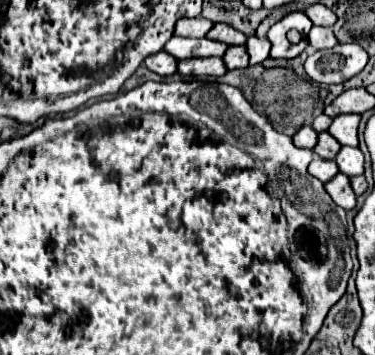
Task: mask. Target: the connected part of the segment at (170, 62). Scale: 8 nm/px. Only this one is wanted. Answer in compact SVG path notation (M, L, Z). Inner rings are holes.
M158 51L150 57L146 57L146 67L154 73L158 73L160 77L170 77L176 73L176 67L178 67L178 59L174 59L172 55L168 55L166 51Z

